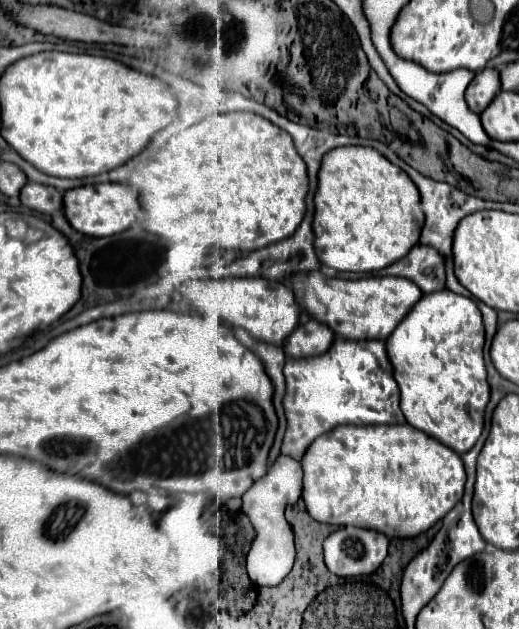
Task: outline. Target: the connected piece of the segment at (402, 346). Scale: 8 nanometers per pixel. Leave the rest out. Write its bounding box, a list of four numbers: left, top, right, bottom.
[387,289,489,455]

